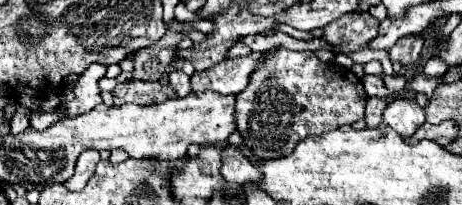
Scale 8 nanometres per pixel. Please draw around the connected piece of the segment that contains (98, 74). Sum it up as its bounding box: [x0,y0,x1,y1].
[59,63,107,119]

